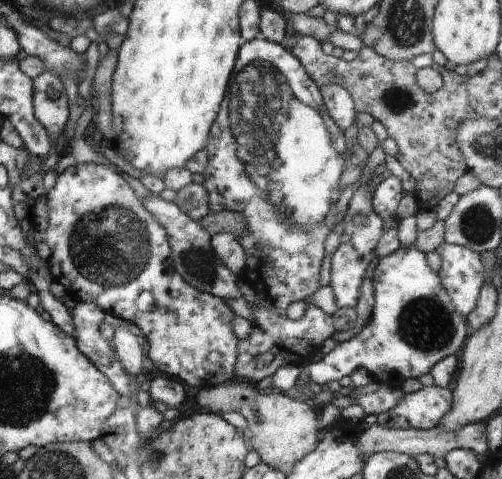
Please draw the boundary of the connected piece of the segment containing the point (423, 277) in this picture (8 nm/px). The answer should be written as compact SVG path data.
M415 245L399 247L395 252L379 259L371 270L374 286L374 305L371 318L363 328L350 339L337 343L329 354L322 355L318 360L308 366L309 381L317 384L326 384L330 380L340 380L343 376L351 376L357 369L365 369L370 372L373 380L388 384L397 389L399 380L407 378L419 378L423 374L429 374L432 368L451 354L457 354L461 350L465 338L467 338L467 324L465 317L457 312L452 297L440 279L440 275L431 270L427 264L426 254Z

